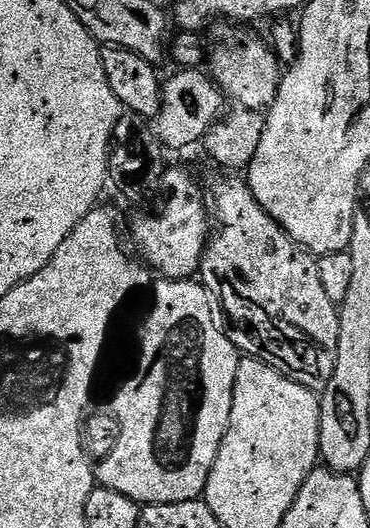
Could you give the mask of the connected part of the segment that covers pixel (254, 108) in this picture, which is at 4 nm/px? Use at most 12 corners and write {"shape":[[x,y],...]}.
{"shape":[[207,29],[207,72],[228,112],[203,148],[248,170],[283,65],[249,29]]}

